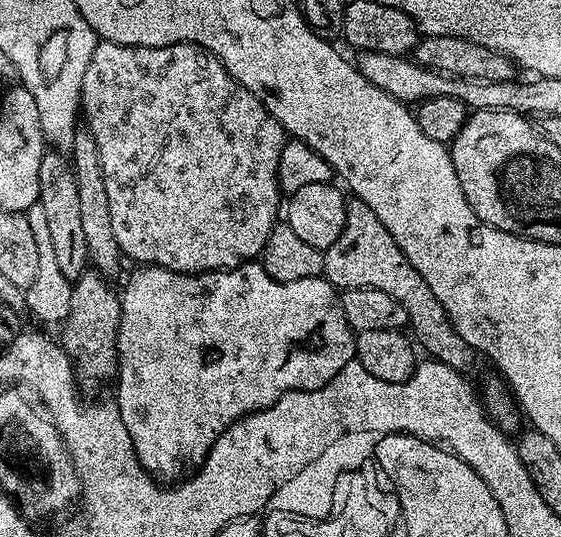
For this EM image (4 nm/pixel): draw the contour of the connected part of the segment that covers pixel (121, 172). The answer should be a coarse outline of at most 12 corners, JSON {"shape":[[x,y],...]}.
{"shape":[[96,43],[117,246],[198,274],[281,216],[277,118],[196,44]]}

